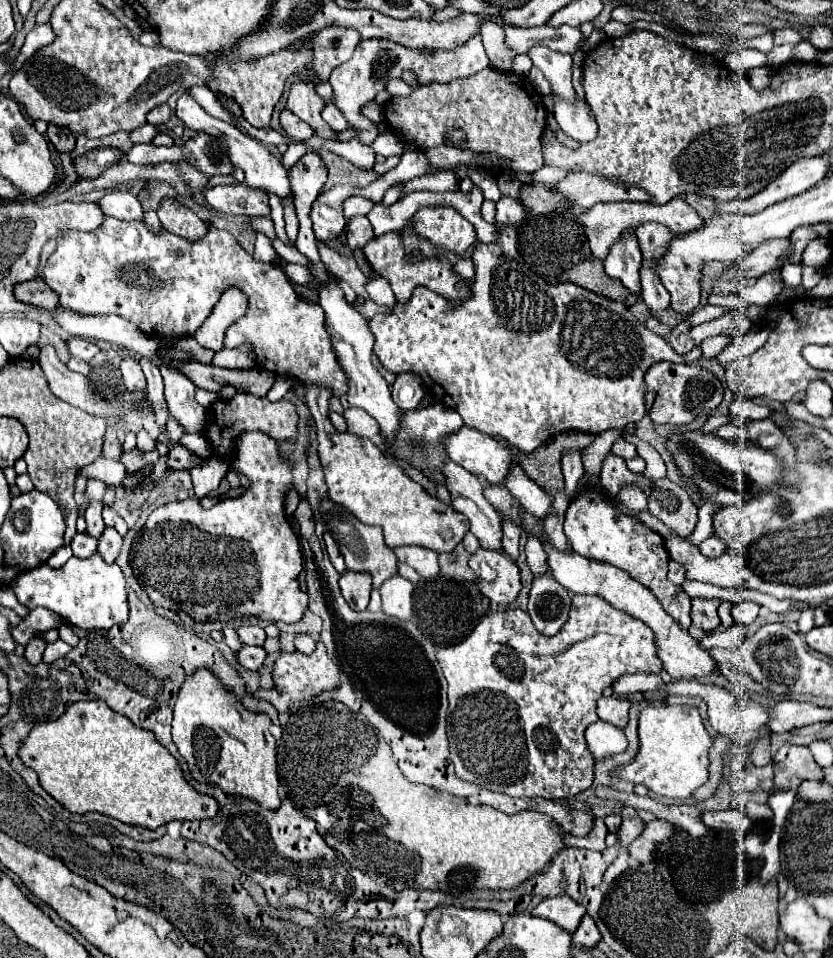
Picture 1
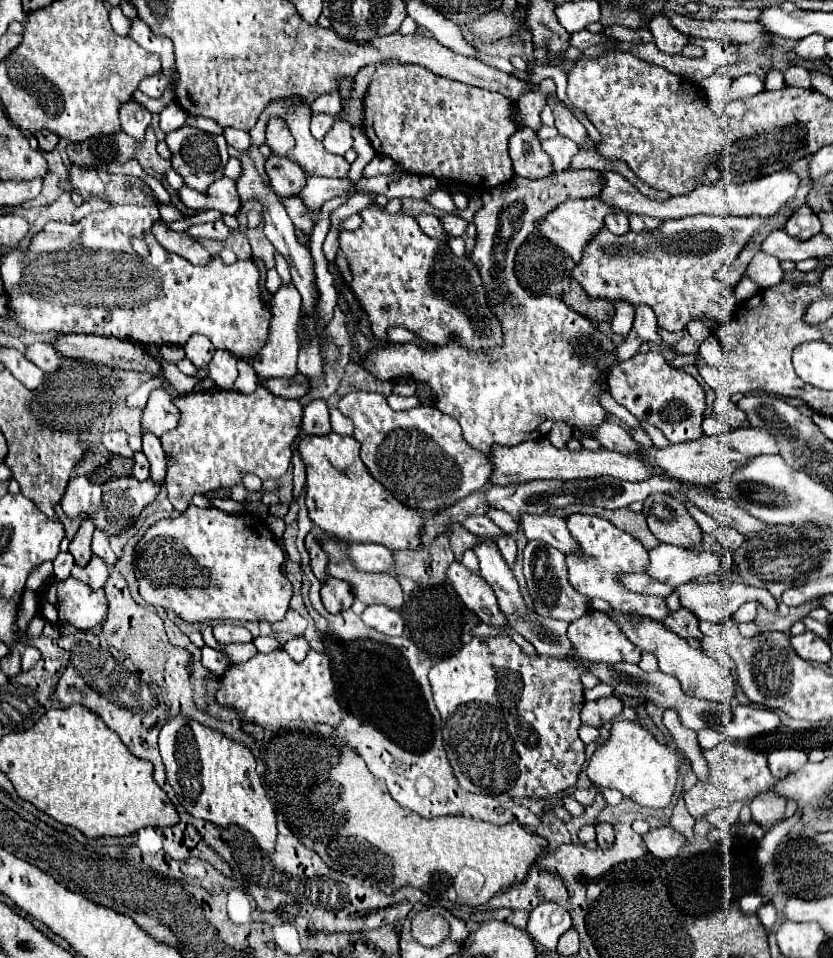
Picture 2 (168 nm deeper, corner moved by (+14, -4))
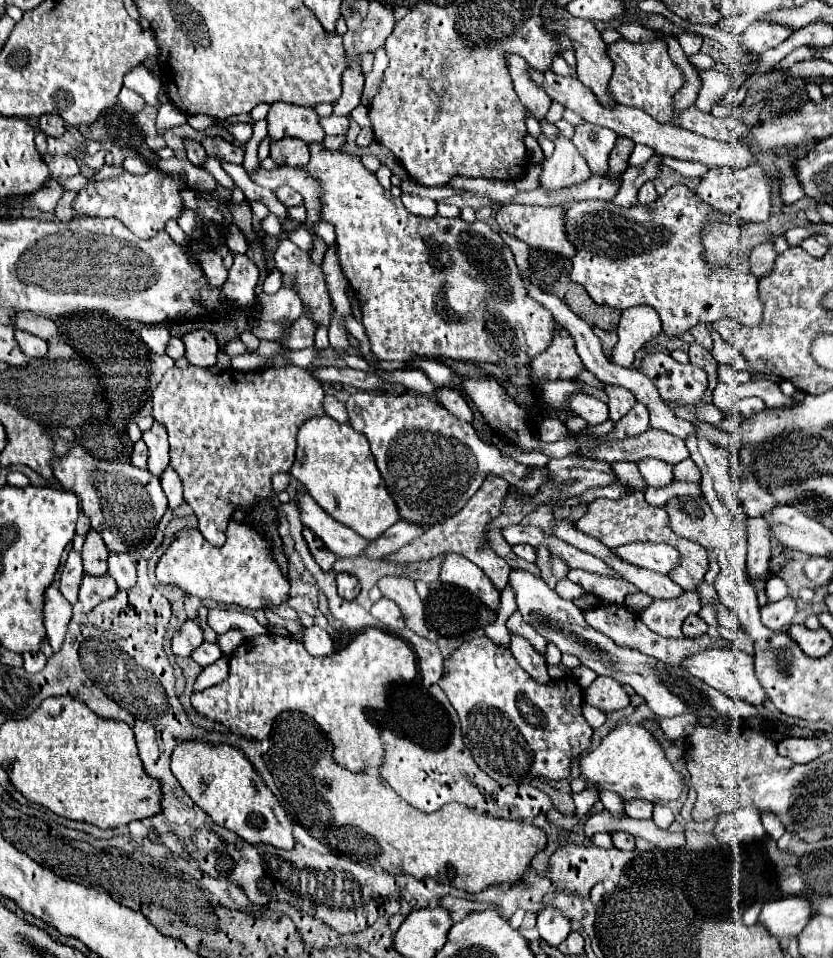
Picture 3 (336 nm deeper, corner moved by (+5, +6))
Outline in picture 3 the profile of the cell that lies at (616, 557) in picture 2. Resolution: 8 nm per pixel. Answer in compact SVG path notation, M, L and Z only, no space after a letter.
M569 570L567 578L575 584L579 584L581 588L587 588L589 594L595 594L601 600L611 602L611 604L623 604L627 594L637 592L637 588L633 584L627 584L625 580L605 578L605 576L593 574L593 572L585 572L585 570Z

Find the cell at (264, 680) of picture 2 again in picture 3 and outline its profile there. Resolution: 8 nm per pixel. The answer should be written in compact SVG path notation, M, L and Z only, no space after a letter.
M367 628L347 648L315 658L289 636L261 634L245 640L229 660L229 678L203 692L191 694L199 716L221 722L231 734L263 740L277 714L295 710L307 714L333 742L333 760L351 772L371 772L383 766L379 730L367 720L369 710L387 710L393 684L411 682L417 674L409 644L379 628Z

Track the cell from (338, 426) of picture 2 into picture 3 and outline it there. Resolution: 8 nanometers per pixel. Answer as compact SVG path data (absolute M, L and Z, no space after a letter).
M325 396L323 400L323 412L337 420L337 422L347 422L347 410L345 410L345 404L339 402L335 396Z

